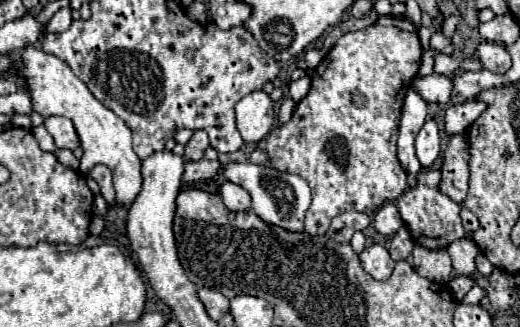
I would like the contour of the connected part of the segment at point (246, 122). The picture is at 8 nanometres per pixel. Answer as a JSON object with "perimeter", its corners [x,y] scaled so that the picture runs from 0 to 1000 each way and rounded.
{"perimeter":[[[487,278],[471,291],[456,321],[456,394],[471,437],[498,437],[529,376],[529,321],[510,278]]]}

